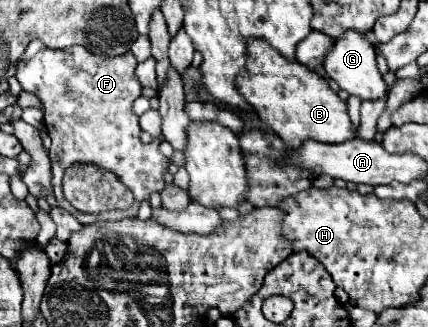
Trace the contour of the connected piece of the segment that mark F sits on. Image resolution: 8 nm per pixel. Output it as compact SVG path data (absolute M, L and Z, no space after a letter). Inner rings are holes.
M32 41L18 61L16 79L20 79L24 91L38 95L44 103L44 125L52 139L50 161L56 201L82 225L136 217L140 203L150 197L150 193L162 191L166 185L162 173L168 167L168 159L158 149L160 139L142 143L138 115L132 111L132 103L142 95L142 85L134 73L136 65L138 61L130 51L122 57L100 57L88 53L80 45L70 49L50 49L42 41ZM74 163L98 163L100 167L116 173L134 193L132 207L102 213L82 213L70 207L62 195L62 175L66 167Z

